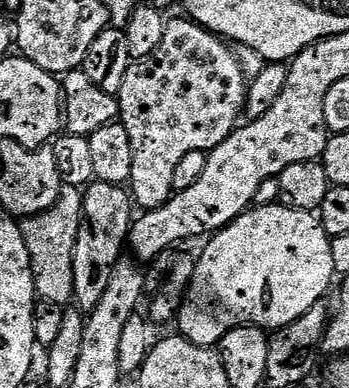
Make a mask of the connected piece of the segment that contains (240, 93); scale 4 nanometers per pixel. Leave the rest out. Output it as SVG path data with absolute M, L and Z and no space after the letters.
M189 18L167 19L165 26L160 44L150 56L127 67L122 75L122 85L116 93L120 127L126 131L129 144L128 192L130 196L134 195L135 202L142 210L157 210L170 199L170 179L174 176L174 166L184 156L189 152L209 153L210 149L230 137L239 123L238 115L243 115L248 87L245 78L242 78L241 66L230 53L230 46L220 36Z

